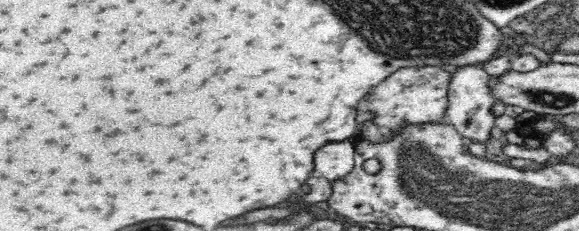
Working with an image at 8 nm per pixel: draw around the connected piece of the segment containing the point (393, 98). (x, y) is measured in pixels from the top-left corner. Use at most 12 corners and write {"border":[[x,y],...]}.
{"border":[[406,66],[372,94],[367,111],[388,132],[440,123],[449,72]]}

